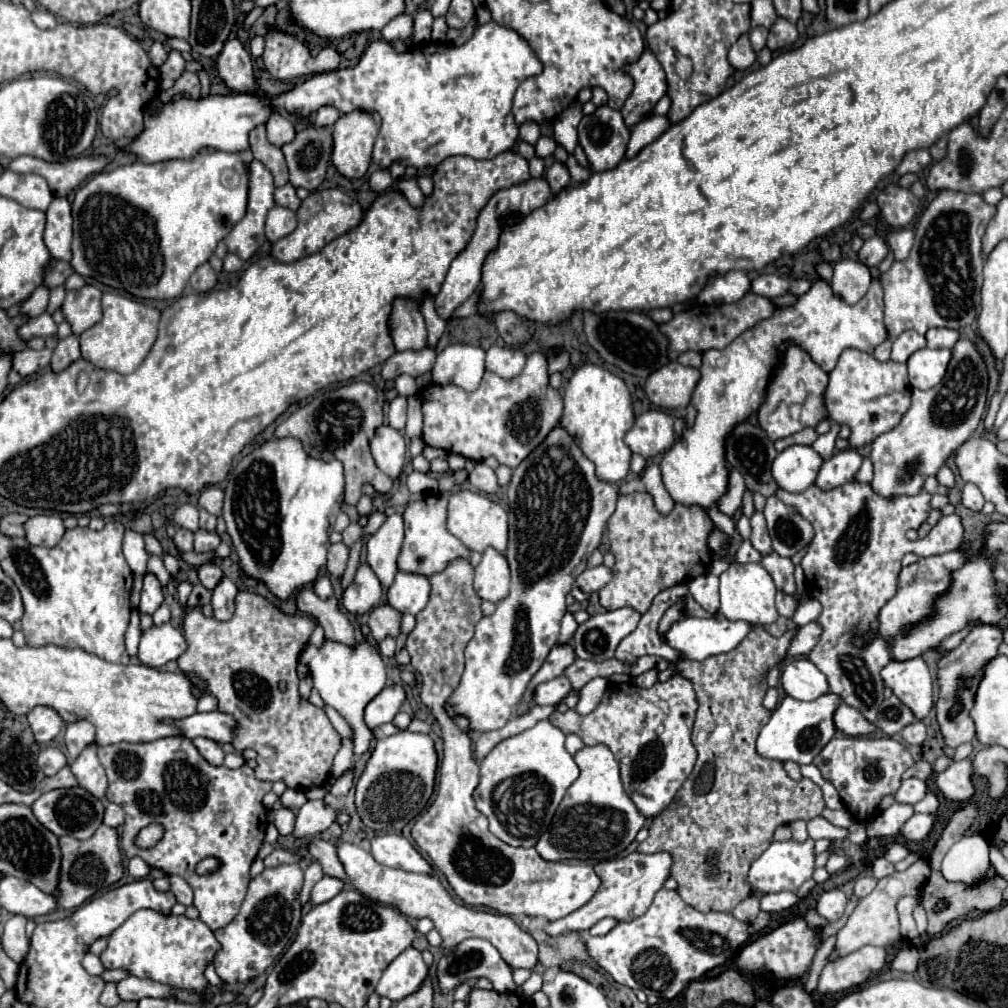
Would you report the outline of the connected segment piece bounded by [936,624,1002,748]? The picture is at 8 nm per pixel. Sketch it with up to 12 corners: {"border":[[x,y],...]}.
{"border":[[980,624],[938,660],[940,732],[976,736],[970,710],[1002,628]]}

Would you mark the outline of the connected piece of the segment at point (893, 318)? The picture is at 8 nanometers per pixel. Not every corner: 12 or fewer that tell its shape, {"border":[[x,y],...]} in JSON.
{"border":[[942,190],[880,274],[890,338],[978,316],[996,208]]}

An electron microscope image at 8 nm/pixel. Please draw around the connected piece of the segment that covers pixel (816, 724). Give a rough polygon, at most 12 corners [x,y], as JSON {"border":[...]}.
{"border":[[786,696],[760,730],[764,758],[810,764],[842,696]]}

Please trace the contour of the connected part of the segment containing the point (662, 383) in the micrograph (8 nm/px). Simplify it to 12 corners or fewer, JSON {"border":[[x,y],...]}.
{"border":[[668,362],[644,392],[660,408],[686,408],[700,372]]}

